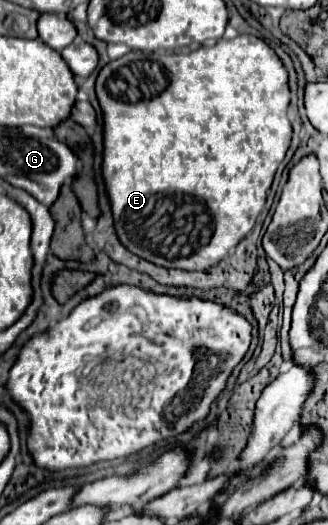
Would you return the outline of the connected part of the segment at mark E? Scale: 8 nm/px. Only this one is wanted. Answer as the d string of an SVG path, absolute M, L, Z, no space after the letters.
M236 36L234 40L218 40L214 46L202 46L188 54L170 54L170 52L128 52L118 60L108 62L96 78L96 96L104 116L104 152L102 152L102 178L106 194L112 208L114 228L120 242L136 256L164 268L180 270L206 270L216 266L226 254L236 248L236 244L252 230L256 218L260 216L266 194L272 186L274 172L282 162L290 138L292 126L286 116L290 104L288 90L288 72L276 52L258 40L256 36Z

